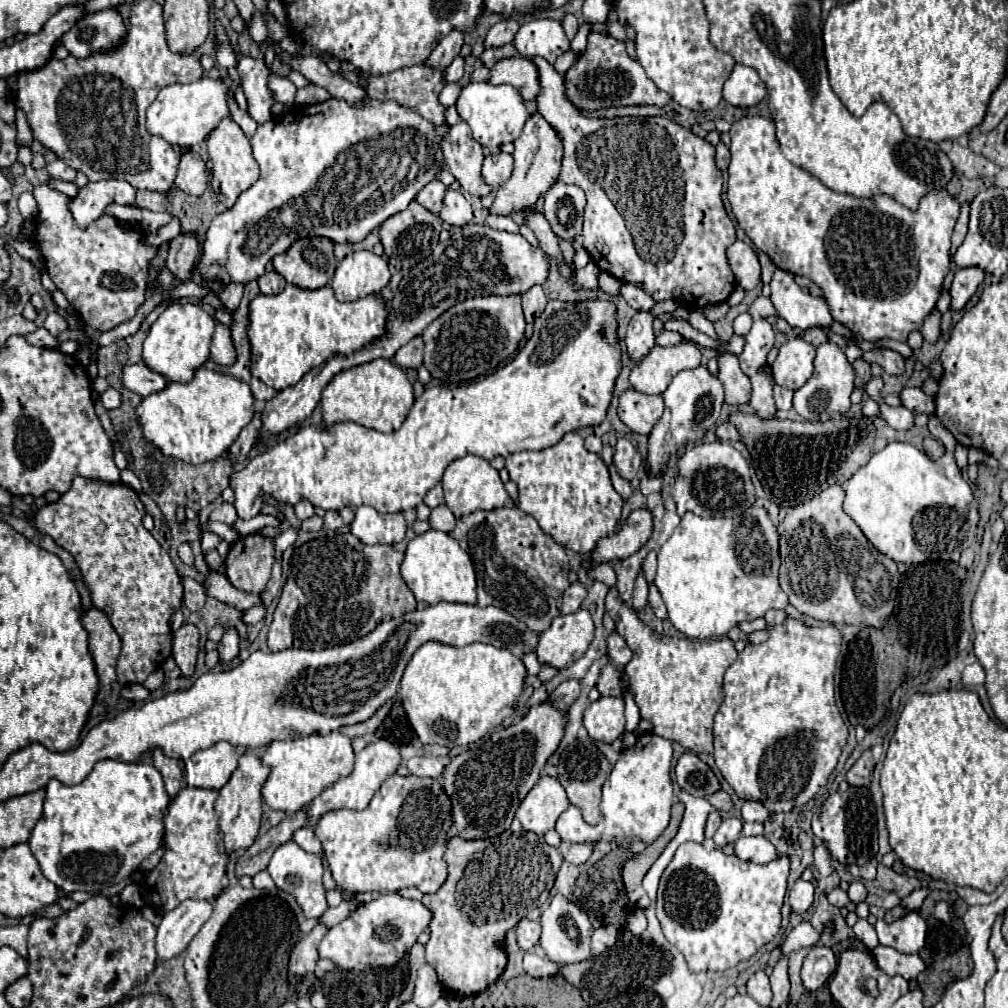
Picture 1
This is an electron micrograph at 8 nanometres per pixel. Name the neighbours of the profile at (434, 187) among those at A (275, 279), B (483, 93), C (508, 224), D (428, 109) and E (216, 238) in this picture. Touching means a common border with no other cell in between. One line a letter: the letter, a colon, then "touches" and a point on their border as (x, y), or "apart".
A: apart
B: apart
C: apart
D: apart
E: touches (424, 187)

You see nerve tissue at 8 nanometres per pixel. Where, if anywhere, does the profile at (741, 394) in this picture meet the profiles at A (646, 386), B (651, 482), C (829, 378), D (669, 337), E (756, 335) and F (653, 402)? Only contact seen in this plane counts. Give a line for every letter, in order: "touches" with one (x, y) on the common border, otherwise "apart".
A: apart
B: touches (723, 386)
C: apart
D: apart
E: touches (741, 368)
F: apart

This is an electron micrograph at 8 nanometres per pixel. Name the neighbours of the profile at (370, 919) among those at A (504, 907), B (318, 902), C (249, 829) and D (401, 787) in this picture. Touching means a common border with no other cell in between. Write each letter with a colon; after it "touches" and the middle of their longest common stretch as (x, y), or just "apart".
A: touches (429, 912)
B: apart
C: apart
D: touches (388, 893)

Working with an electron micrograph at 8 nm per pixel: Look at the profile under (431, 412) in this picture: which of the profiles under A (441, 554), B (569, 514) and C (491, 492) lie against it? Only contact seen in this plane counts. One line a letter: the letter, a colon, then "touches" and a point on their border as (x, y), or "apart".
A: apart
B: touches (541, 448)
C: touches (459, 458)

